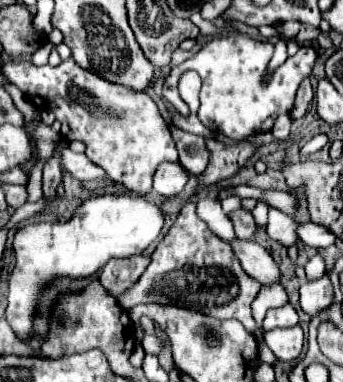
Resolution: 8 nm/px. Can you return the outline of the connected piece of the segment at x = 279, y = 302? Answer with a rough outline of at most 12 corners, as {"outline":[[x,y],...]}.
{"outline":[[262,286],[252,302],[258,342],[264,340],[262,320],[268,310],[288,304],[282,286]]}

